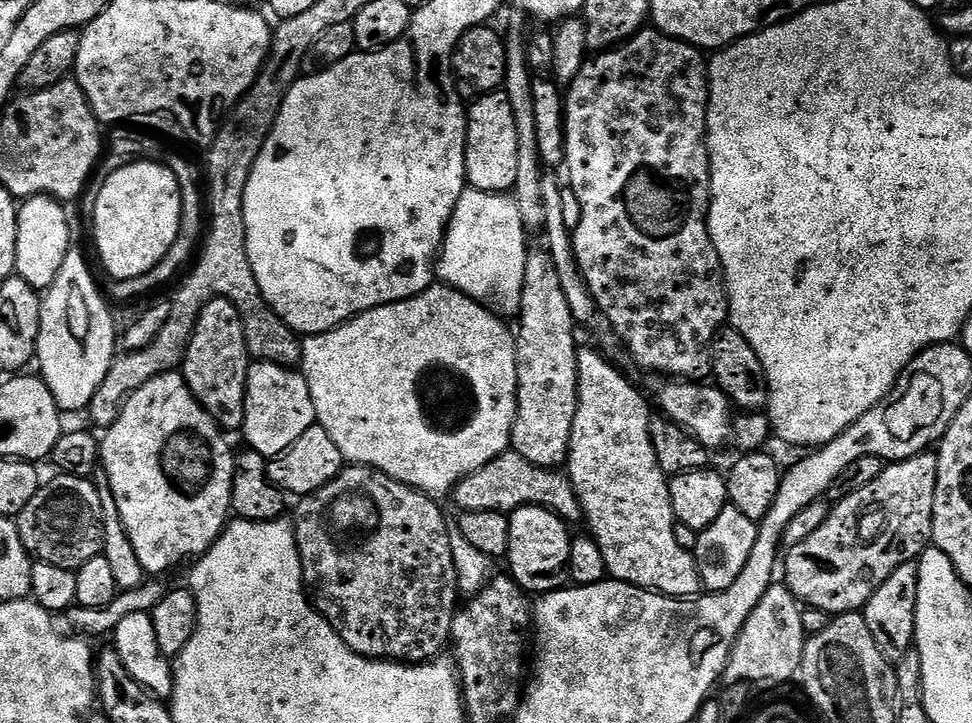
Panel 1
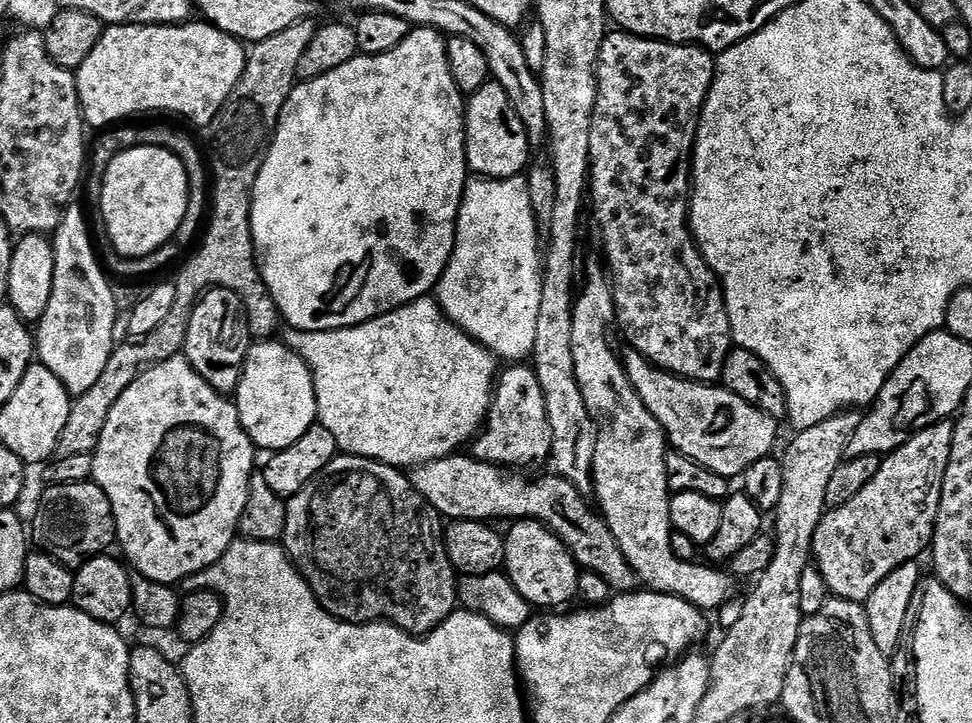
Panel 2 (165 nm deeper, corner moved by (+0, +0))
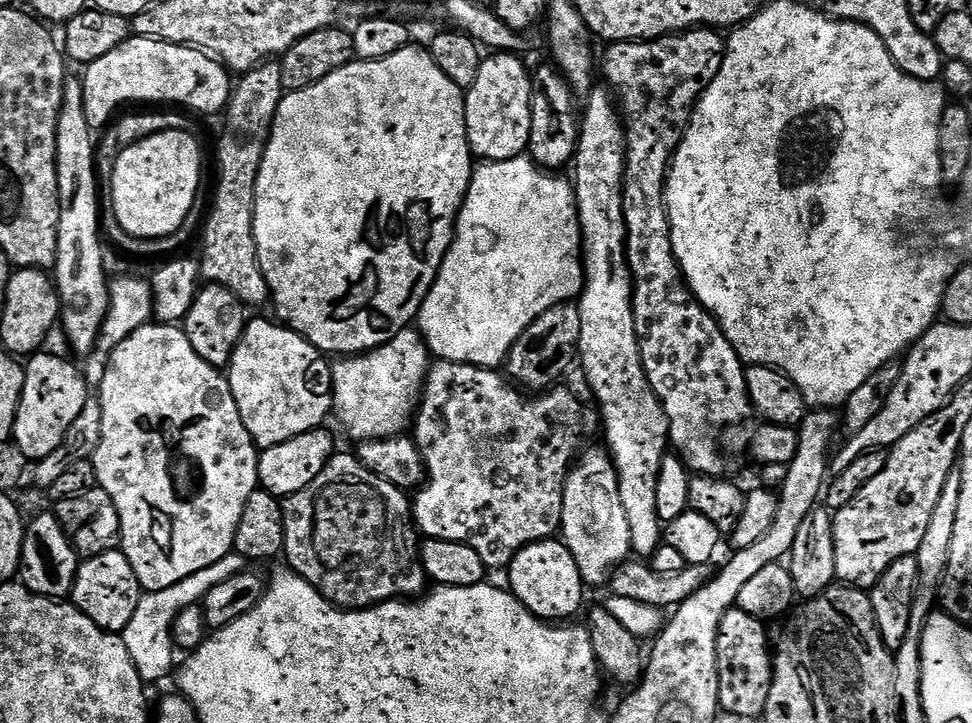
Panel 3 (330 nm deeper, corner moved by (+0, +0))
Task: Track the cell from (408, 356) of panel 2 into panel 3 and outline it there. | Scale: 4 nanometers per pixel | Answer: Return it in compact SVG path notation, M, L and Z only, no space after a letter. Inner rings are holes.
M409 326L402 329L398 335L390 338L390 342L378 346L373 352L361 352L359 356L346 356L337 359L335 363L331 365L334 416L344 423L345 430L356 439L356 442L385 440L388 436L399 436L409 431L424 395L424 384L428 380L430 367L428 346L415 327Z

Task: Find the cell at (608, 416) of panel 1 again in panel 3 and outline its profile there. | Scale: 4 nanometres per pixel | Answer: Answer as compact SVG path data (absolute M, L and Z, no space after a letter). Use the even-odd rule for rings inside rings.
M596 86L588 93L586 101L582 106L582 115L580 116L580 137L576 147L576 158L574 167L571 169L571 179L574 181L576 189L576 209L580 219L579 243L584 243L584 252L582 248L582 263L584 266L584 290L578 297L580 306L580 317L582 318L582 334L580 335L580 346L578 349L579 367L584 367L584 376L588 379L588 388L596 395L596 400L600 403L600 416L604 419L604 436L608 439L606 443L607 451L612 457L613 464L616 465L618 482L620 483L620 493L622 494L622 506L626 506L626 519L630 522L630 542L632 543L632 552L640 558L651 558L654 550L662 543L662 522L658 518L658 474L664 461L664 457L670 448L668 439L668 415L664 413L664 407L660 405L659 398L654 394L650 382L644 373L642 358L640 357L640 343L636 337L636 327L634 326L634 310L632 309L632 290L634 287L634 277L631 268L628 267L628 257L626 255L626 233L624 231L624 163L628 157L628 147L624 137L624 118L620 114L620 105L613 93L607 87Z

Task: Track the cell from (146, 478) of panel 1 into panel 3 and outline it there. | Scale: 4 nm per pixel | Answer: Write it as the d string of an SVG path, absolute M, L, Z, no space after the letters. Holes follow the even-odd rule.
M143 324L130 338L126 338L107 357L108 365L104 368L104 377L100 380L100 409L102 410L102 438L90 457L96 471L96 483L110 494L120 519L120 547L134 574L138 578L144 592L164 590L176 582L206 570L219 559L226 558L233 551L236 543L238 522L242 522L242 510L246 510L246 498L254 494L260 483L258 478L258 462L260 461L256 443L242 422L242 414L238 414L238 402L234 402L234 394L228 385L228 377L221 369L203 360L190 346L190 338L183 327L175 324Z

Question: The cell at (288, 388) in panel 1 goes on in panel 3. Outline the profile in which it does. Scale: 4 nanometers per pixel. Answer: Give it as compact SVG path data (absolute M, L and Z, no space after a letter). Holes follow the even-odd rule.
M249 319L245 323L242 338L234 350L232 361L226 369L234 402L238 402L238 414L242 414L242 422L248 433L252 435L257 449L260 450L278 446L298 434L306 434L321 427L325 423L324 419L333 411L332 369L329 361L324 361L327 360L325 353L283 323L275 323Z

